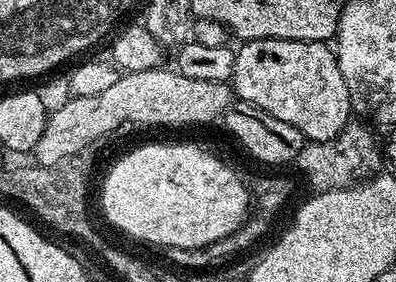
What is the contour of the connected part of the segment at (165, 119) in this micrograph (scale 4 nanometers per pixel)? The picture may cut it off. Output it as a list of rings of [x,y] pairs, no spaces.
[[[162,67],[151,71],[121,73],[115,83],[100,92],[99,95],[83,95],[82,98],[71,98],[45,118],[43,135],[35,150],[35,161],[38,165],[60,166],[61,157],[76,158],[78,153],[89,145],[100,142],[100,137],[116,131],[120,125],[209,125],[213,120],[224,118],[226,109],[231,104],[231,89],[226,83],[203,83],[199,79],[187,79],[187,75],[178,73],[176,68]]]

